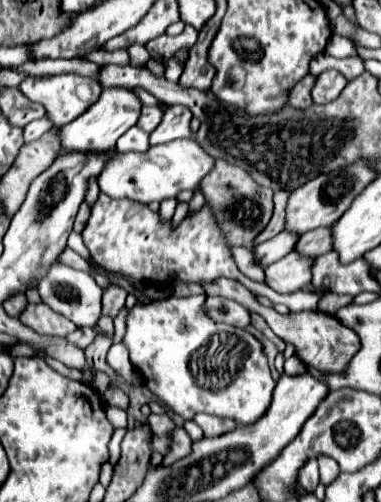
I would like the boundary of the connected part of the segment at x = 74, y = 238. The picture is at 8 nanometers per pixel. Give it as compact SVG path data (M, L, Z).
M75 231L71 232L72 234L69 235L67 245L76 251L79 255L85 258L89 263L98 266L95 264L94 260L91 258L91 254L89 250L87 250L82 235L79 233L77 234Z

